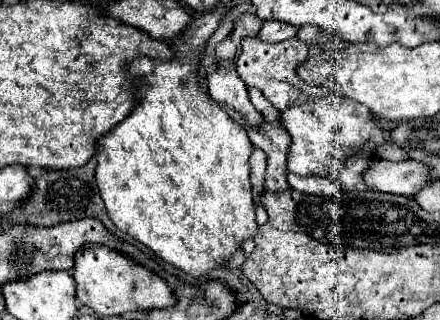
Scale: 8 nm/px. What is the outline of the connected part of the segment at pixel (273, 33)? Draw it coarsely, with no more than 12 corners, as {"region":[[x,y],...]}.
{"region":[[264,21],[258,37],[268,43],[294,37],[298,29],[282,21]]}

